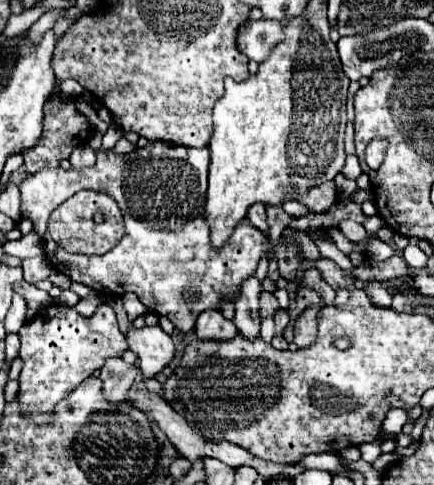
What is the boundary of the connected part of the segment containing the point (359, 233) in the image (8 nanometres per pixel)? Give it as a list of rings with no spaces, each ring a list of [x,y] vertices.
[[[341,221],[337,227],[339,227],[339,229],[345,233],[345,237],[351,239],[353,243],[365,243],[365,241],[369,239],[365,227],[363,227],[361,223],[357,223],[357,221]]]

